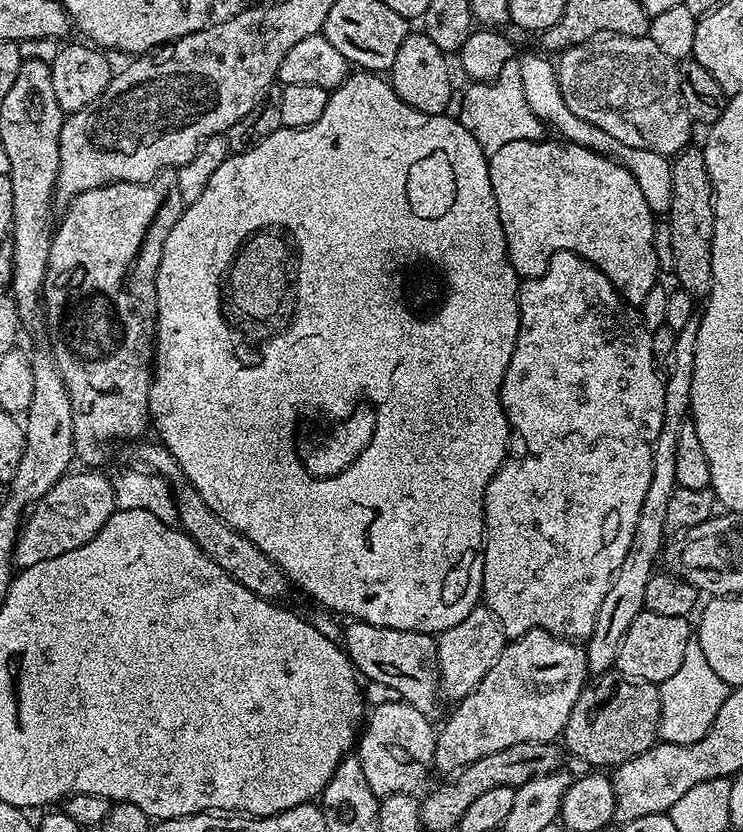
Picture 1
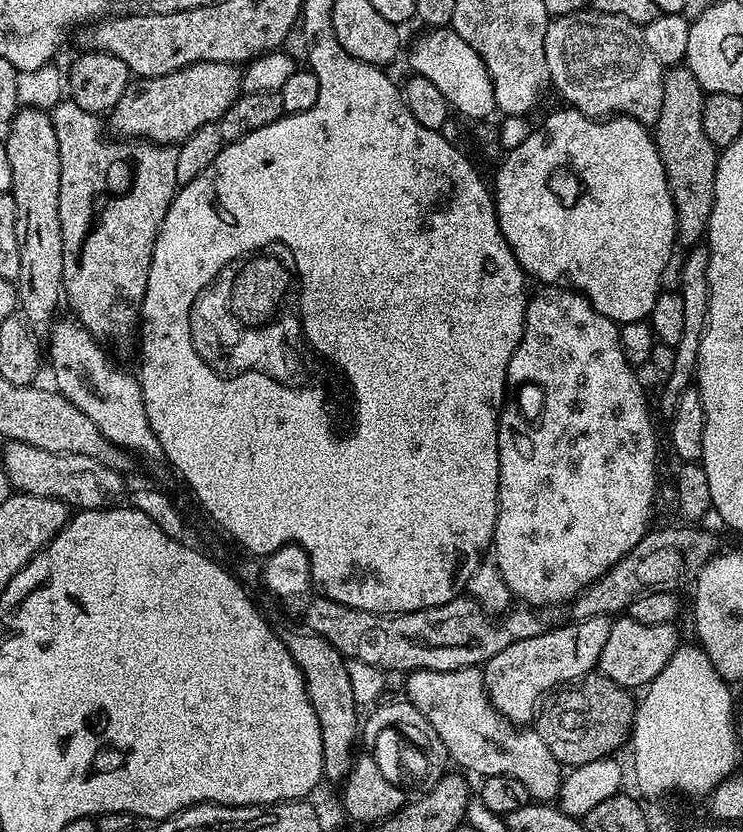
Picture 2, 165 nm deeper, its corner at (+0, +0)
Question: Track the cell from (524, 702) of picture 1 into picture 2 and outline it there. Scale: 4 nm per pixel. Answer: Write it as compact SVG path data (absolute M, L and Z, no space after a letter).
M595 616L568 622L565 628L549 627L534 638L522 638L522 642L506 646L482 668L490 702L505 720L527 725L537 715L540 696L547 697L553 690L579 681L599 665L611 625L608 616Z

